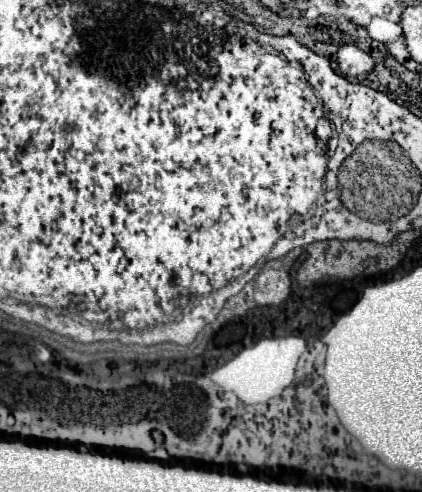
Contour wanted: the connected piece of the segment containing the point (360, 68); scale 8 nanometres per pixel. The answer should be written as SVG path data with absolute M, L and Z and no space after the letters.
M353 44L341 46L339 52L337 52L337 60L339 60L341 72L347 74L347 76L367 76L375 68L373 56L359 50Z

